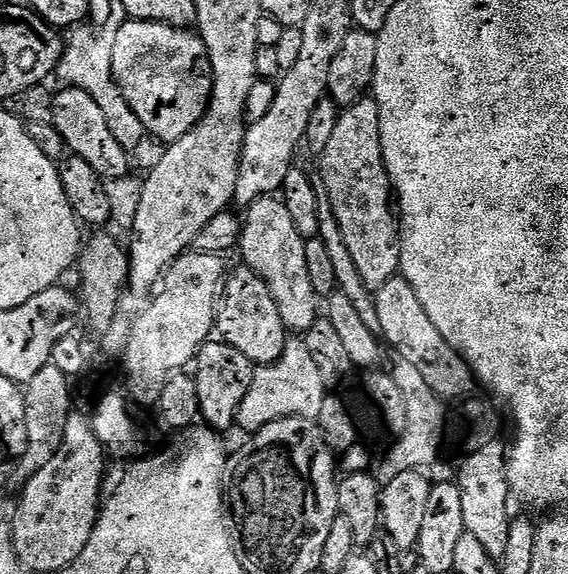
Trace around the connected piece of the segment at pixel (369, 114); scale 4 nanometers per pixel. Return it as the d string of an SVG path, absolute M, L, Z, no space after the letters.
M366 95L361 101L348 106L338 116L335 132L331 135L327 147L320 153L319 161L321 161L322 181L320 184L323 186L328 208L329 205L333 208L333 217L337 220L341 241L349 252L349 261L357 268L362 283L369 288L369 291L376 291L379 287L383 287L383 283L398 276L401 267L401 230L399 217L395 212L393 185L389 182L389 172L383 159L379 107L372 96Z

